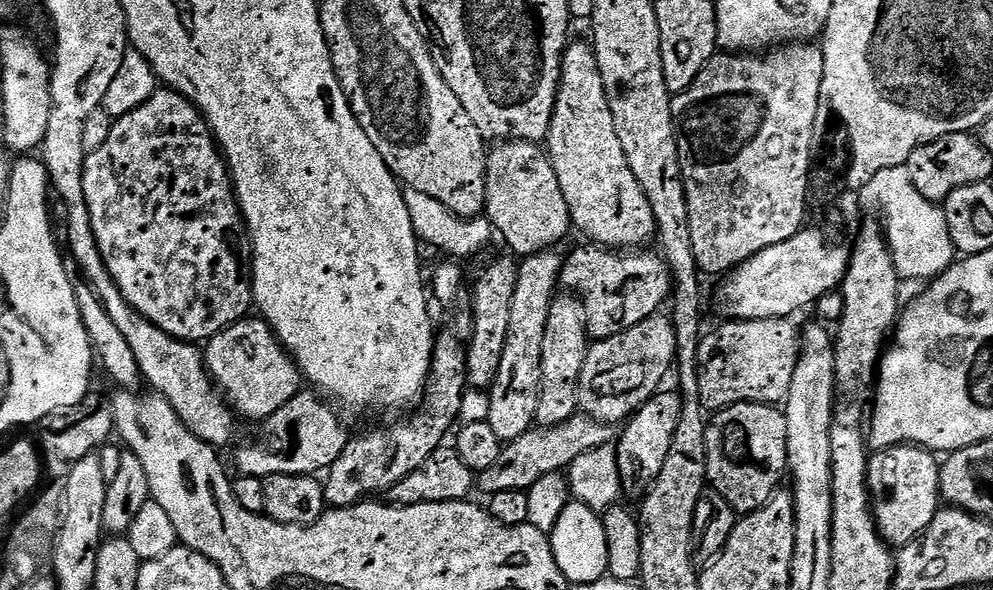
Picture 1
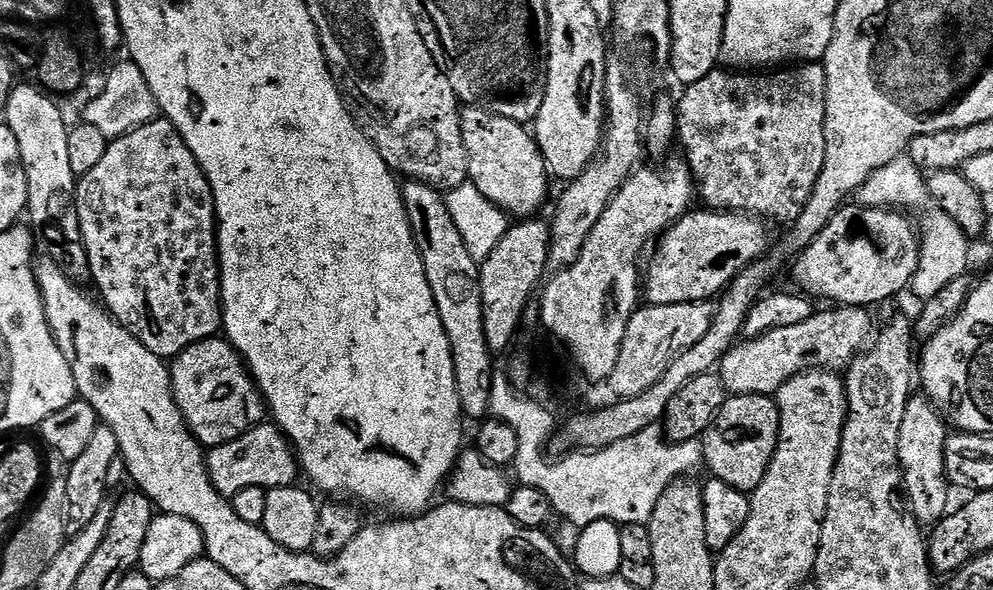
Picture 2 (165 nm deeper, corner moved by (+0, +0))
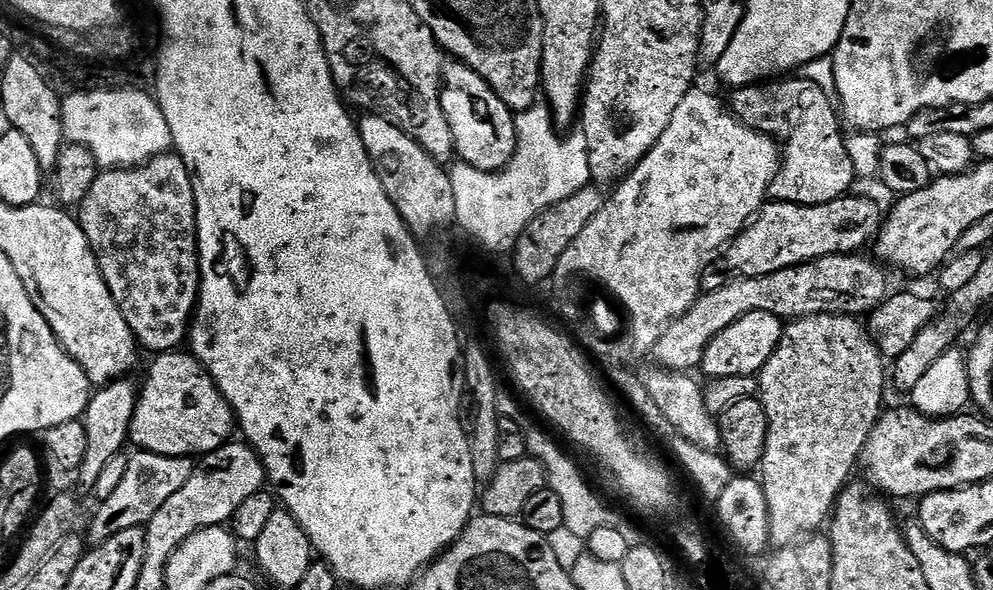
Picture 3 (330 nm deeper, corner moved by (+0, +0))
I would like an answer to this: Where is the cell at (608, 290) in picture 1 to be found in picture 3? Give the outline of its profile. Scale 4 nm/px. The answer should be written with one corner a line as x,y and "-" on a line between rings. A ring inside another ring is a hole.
849,194
829,204
806,206
804,204
765,203
751,224
727,245
724,268
732,278
754,278
786,270
790,266
805,264
835,252
856,254
864,243
871,241
880,231
882,212
872,200

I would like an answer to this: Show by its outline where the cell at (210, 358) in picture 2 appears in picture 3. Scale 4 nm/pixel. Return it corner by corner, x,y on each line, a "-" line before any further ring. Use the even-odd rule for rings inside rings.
173,350
161,352
156,360
148,368
148,377
144,380
144,388
139,389
134,418
132,419
131,443
137,449
163,456
187,456
199,458
208,456
214,450
218,450
224,444
233,439
232,431
237,431
236,416
232,412
230,402
218,390
214,378
199,360
188,350

